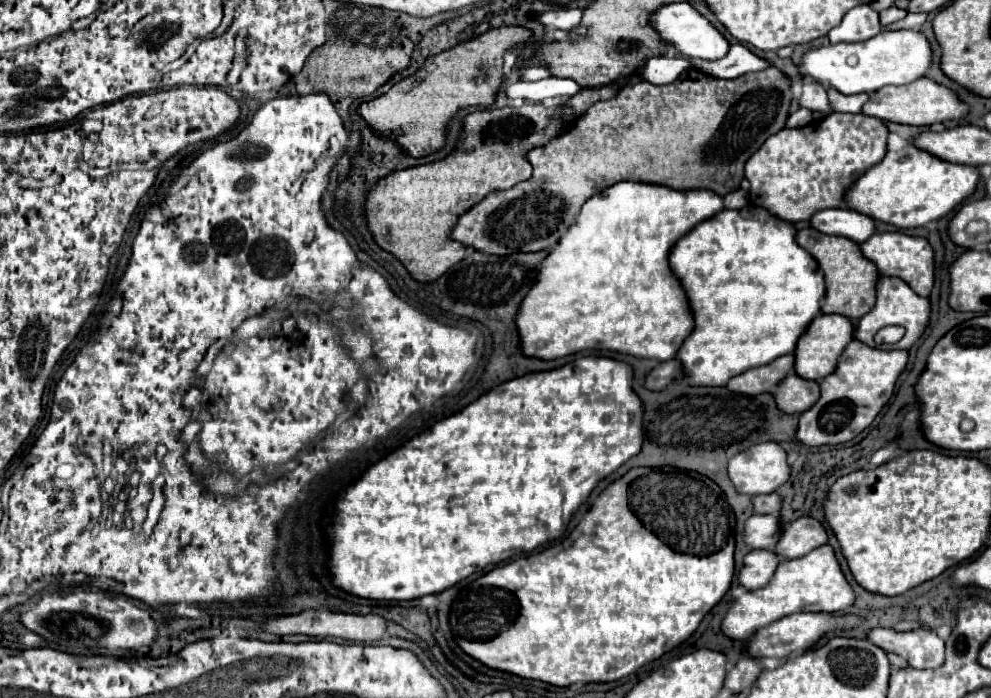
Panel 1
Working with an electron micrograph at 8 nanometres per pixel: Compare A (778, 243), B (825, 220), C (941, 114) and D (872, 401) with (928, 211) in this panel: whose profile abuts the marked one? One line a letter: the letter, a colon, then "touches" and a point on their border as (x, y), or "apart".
A: apart
B: touches (860, 213)
C: apart
D: apart

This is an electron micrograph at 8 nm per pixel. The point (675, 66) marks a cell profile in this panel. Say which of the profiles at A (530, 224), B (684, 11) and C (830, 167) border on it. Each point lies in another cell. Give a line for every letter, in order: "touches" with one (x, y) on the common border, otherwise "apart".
A: touches (667, 83)
B: touches (683, 56)
C: apart

